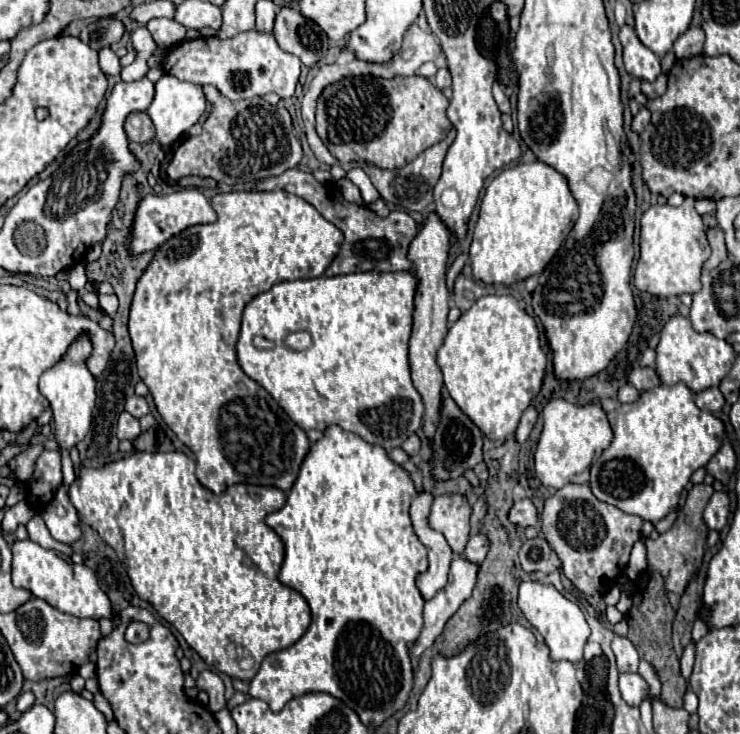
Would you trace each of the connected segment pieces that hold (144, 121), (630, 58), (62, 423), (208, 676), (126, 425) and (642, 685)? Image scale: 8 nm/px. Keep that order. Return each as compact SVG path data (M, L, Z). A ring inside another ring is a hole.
M131 112L125 120L125 132L131 142L153 142L155 140L155 128L147 112Z
M627 24L621 26L619 40L623 44L623 62L625 62L627 72L631 76L635 76L635 78L653 82L661 74L659 58L649 48L645 48L641 44L635 30L631 26L627 26Z
M87 338L77 340L65 360L61 360L57 366L49 368L41 380L39 390L49 400L53 410L53 422L55 422L55 440L61 450L71 450L77 446L89 432L91 420L93 420L93 408L95 408L95 378L85 366L85 358L91 354L91 342Z
M203 670L197 678L197 688L205 690L209 694L209 710L211 712L225 708L225 686L223 686L223 680L215 672Z
M121 412L119 416L119 426L117 426L117 436L119 440L135 440L141 434L139 430L139 420L133 418L127 412Z
M619 674L619 690L627 704L639 706L643 698L647 698L647 682L635 674Z

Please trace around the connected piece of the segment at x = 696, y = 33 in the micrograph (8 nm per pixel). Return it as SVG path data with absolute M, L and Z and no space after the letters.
M691 26L685 34L681 34L673 46L673 52L679 60L683 58L693 58L697 54L703 52L703 42L705 42L705 34L699 26Z

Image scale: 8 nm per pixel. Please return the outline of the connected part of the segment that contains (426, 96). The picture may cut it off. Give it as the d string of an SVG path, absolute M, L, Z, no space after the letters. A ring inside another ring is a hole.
M345 78L323 90L317 102L317 134L339 162L373 162L397 170L451 130L445 116L449 100L427 78Z

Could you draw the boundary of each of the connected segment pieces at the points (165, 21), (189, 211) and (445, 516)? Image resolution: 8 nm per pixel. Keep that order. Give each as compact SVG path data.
M155 18L155 20L147 22L147 30L151 32L155 44L165 46L165 48L179 44L185 36L185 28L169 18Z
M187 188L187 190L165 194L165 196L149 194L141 200L141 204L137 208L131 252L141 254L141 252L147 252L147 250L155 250L157 246L161 246L163 242L167 242L171 236L179 234L181 230L195 226L195 224L215 222L215 220L217 220L215 210L211 208L209 200L197 188Z
M461 494L437 496L431 506L431 528L441 532L453 552L461 552L469 534L471 508Z

